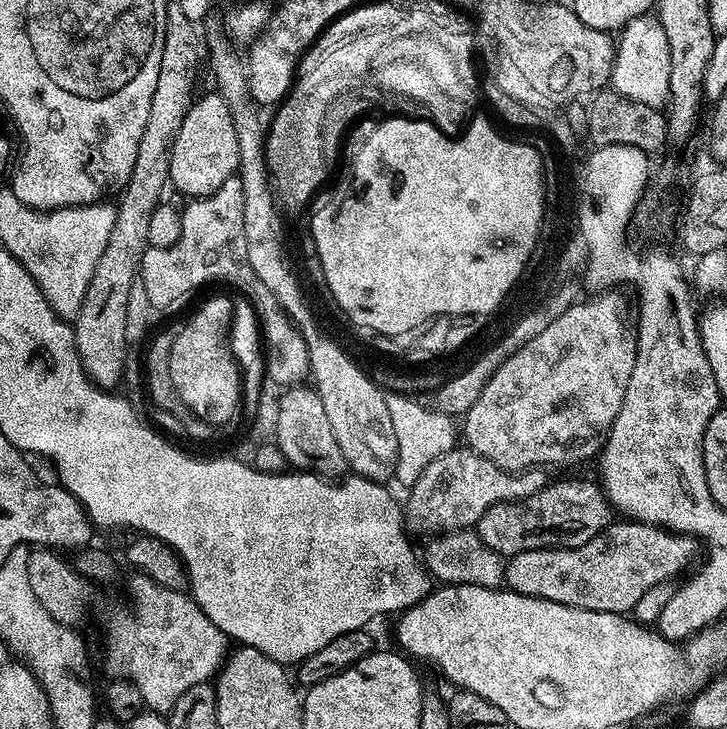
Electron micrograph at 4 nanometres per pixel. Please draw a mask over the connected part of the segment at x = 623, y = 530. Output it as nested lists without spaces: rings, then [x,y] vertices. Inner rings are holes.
[[[639,520],[620,523],[624,524],[609,524],[605,531],[599,532],[594,538],[590,538],[590,542],[577,548],[539,548],[511,557],[504,569],[507,587],[523,596],[558,602],[571,608],[631,613],[634,602],[638,602],[638,598],[642,598],[646,590],[677,579],[675,576],[695,558],[698,540],[695,536],[669,532],[667,528],[659,528],[653,524],[641,524]]]

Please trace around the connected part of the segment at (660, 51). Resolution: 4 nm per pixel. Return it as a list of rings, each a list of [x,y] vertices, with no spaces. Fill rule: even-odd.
[[[652,14],[634,18],[619,29],[615,46],[611,91],[634,98],[634,102],[643,102],[645,106],[663,109],[668,104],[670,90],[670,42],[666,42],[666,30],[662,30],[659,19]]]

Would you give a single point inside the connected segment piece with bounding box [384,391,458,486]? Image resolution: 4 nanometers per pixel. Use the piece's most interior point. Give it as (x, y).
(422, 433)

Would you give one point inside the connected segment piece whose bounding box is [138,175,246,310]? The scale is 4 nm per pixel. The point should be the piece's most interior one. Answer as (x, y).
(212, 243)

